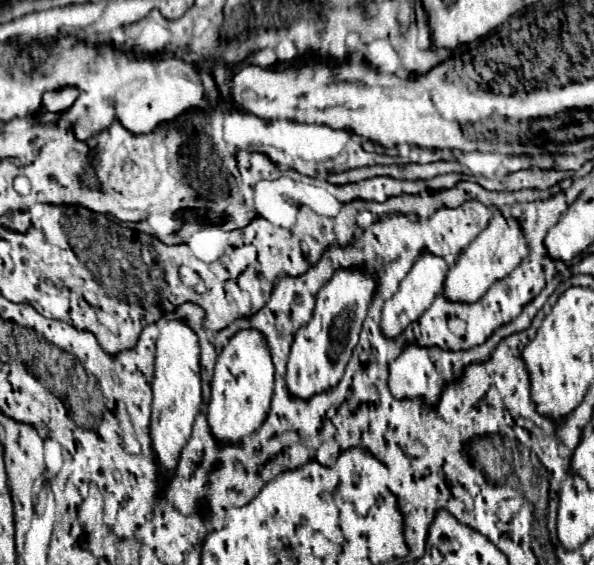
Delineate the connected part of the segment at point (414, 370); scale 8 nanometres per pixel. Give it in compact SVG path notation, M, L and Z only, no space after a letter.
M544 288L532 302L528 302L528 304L524 306L522 314L520 314L516 320L512 320L512 322L508 322L508 324L504 324L504 326L500 326L484 344L474 346L474 348L470 348L470 350L458 350L458 352L446 350L446 352L444 352L442 348L436 348L436 346L426 348L426 346L414 344L414 342L412 342L412 344L406 344L406 346L404 346L404 352L402 352L400 356L396 356L396 358L388 364L388 388L390 388L392 396L394 396L394 398L416 398L416 396L422 396L424 400L430 400L430 404L434 404L434 402L440 398L442 386L444 386L446 382L450 382L450 380L456 380L466 364L478 362L478 360L486 360L488 354L494 350L496 342L500 342L504 336L508 336L508 334L512 334L512 332L520 332L520 330L528 328L530 322L532 322L532 318L534 318L536 312L544 306L546 300L548 300L548 288Z

